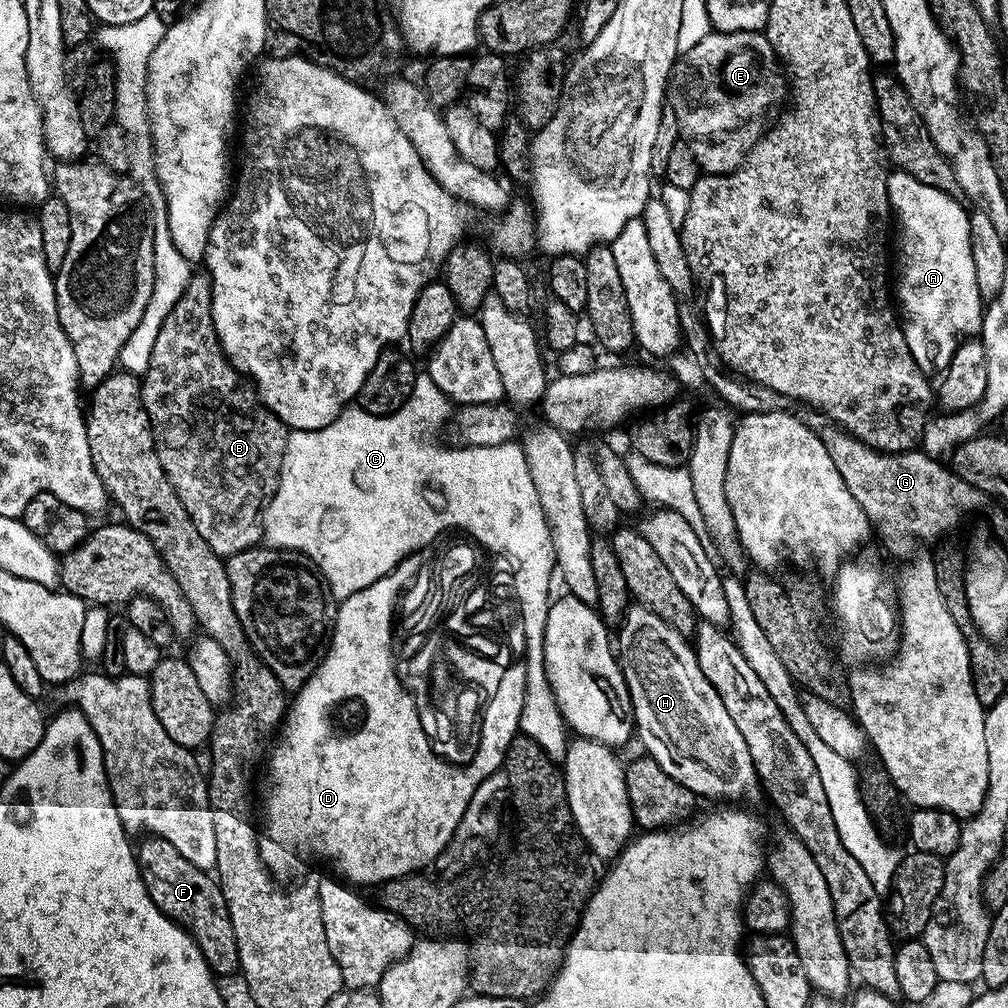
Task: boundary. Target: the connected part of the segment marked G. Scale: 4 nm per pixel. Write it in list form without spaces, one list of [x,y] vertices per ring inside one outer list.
[[[804,410],[799,418],[822,438],[822,446],[826,446],[826,454],[834,458],[834,466],[838,466],[838,474],[842,474],[846,488],[858,498],[858,506],[862,506],[878,536],[880,532],[888,544],[895,542],[896,532],[902,531],[904,524],[918,539],[936,540],[958,527],[963,516],[990,504],[985,492],[970,486],[970,482],[952,471],[947,463],[923,450],[880,452],[845,432],[821,412]]]

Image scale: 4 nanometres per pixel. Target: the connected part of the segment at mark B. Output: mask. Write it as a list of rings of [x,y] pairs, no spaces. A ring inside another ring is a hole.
[[[193,274],[186,290],[182,290],[182,298],[178,298],[178,302],[174,302],[174,310],[170,310],[170,314],[166,314],[166,322],[162,322],[162,330],[158,330],[158,339],[154,341],[154,350],[150,354],[150,366],[142,377],[140,393],[156,433],[162,466],[166,470],[182,506],[186,506],[186,514],[190,514],[198,534],[202,534],[202,538],[206,538],[206,546],[210,546],[210,550],[217,552],[221,558],[233,556],[247,548],[257,547],[264,535],[264,525],[261,523],[264,509],[274,498],[274,494],[278,490],[280,471],[284,469],[284,455],[288,445],[289,429],[285,428],[284,423],[262,403],[256,394],[255,387],[245,383],[241,373],[237,372],[231,362],[224,357],[224,351],[218,342],[218,334],[214,330],[214,322],[212,321],[212,289],[207,275]]]

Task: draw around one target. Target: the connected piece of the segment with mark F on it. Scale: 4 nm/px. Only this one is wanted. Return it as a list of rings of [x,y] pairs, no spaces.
[[[160,836],[141,840],[144,841],[138,844],[140,877],[144,879],[154,906],[192,935],[192,940],[198,950],[202,950],[209,968],[217,977],[237,975],[240,972],[238,942],[234,938],[234,926],[230,922],[219,881],[211,873],[199,870],[194,862],[186,862],[186,858],[182,858],[168,840]]]

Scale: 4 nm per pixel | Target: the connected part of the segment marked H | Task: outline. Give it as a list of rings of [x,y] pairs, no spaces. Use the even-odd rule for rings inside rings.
[[[639,606],[629,607],[622,623],[619,625],[620,644],[618,640],[618,659],[620,667],[624,670],[624,681],[628,684],[628,696],[632,700],[632,715],[634,717],[634,728],[638,733],[638,740],[644,743],[643,751],[652,757],[654,762],[658,762],[658,766],[662,766],[662,770],[666,774],[670,774],[670,778],[674,778],[682,786],[686,786],[697,797],[713,796],[716,800],[728,800],[724,802],[736,802],[739,796],[748,796],[752,791],[758,788],[758,779],[756,776],[755,764],[751,760],[750,751],[747,750],[745,739],[742,738],[741,731],[734,726],[733,719],[730,718],[729,711],[724,707],[722,700],[718,696],[718,691],[714,690],[714,686],[706,680],[705,674],[699,669],[699,658],[697,649],[688,645],[689,641],[675,628],[673,624],[667,620],[658,618],[658,614],[654,614],[649,608],[641,608]]]

